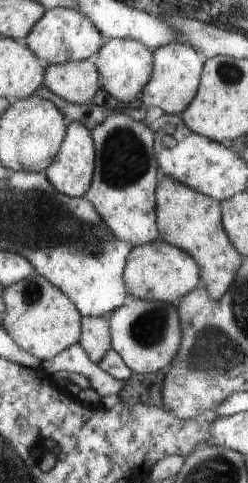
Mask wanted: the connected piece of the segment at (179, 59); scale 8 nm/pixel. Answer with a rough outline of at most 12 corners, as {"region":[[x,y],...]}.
{"region":[[182,41],[155,50],[149,107],[183,114],[201,88],[206,52]]}

